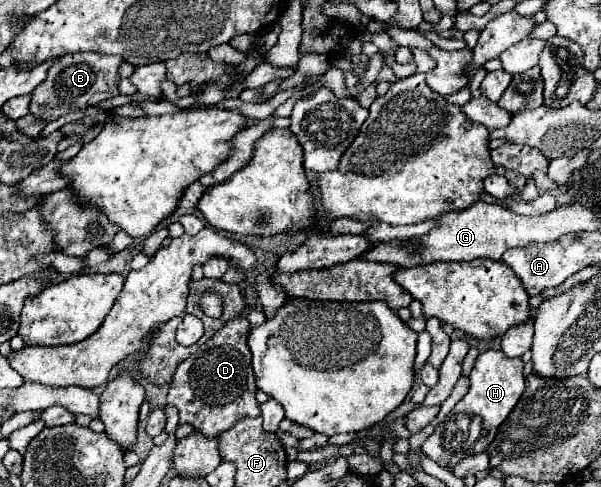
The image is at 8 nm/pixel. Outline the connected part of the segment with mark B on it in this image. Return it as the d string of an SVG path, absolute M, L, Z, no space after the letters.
M72 53L64 55L60 61L56 61L50 71L46 81L36 87L32 93L32 103L30 103L30 113L34 119L42 123L56 121L74 109L84 109L84 107L96 107L100 101L112 99L118 93L118 69L122 65L122 59L118 55L104 55L104 53Z

